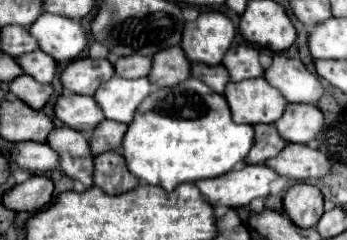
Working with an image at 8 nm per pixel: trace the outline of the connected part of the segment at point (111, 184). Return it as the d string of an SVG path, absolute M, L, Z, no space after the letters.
M106 151L94 157L94 185L110 195L118 195L136 187L138 179L126 171L124 157L118 151Z

